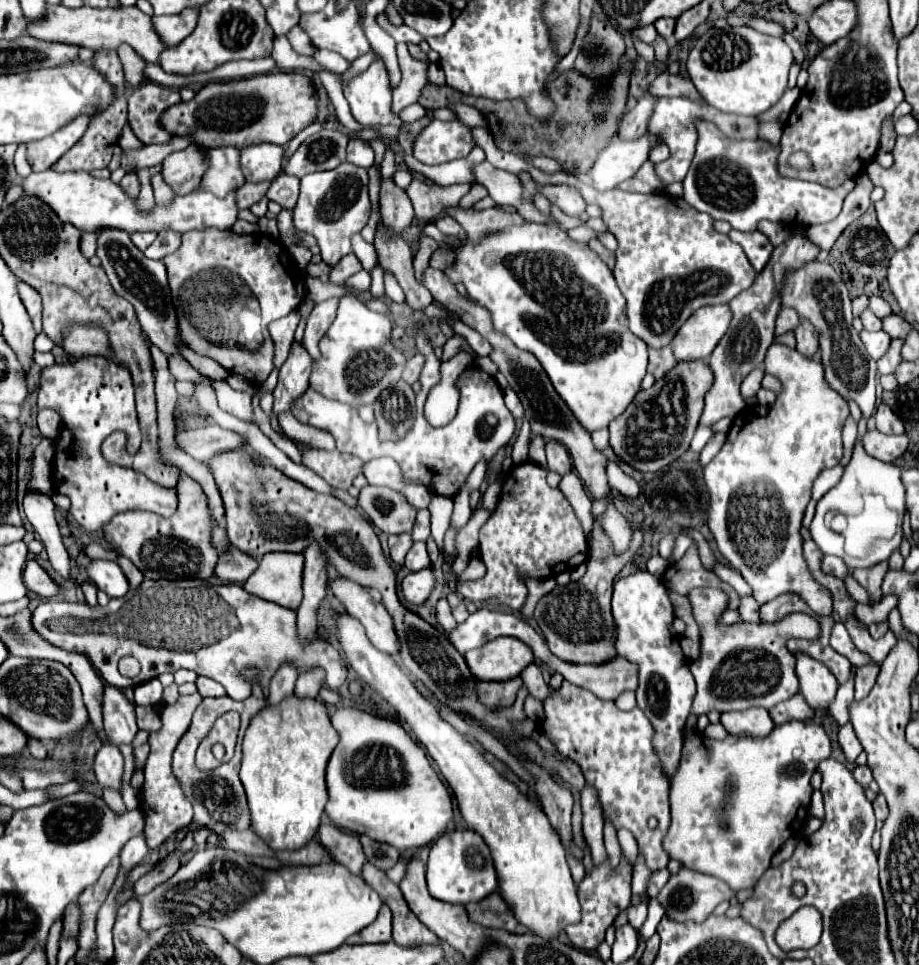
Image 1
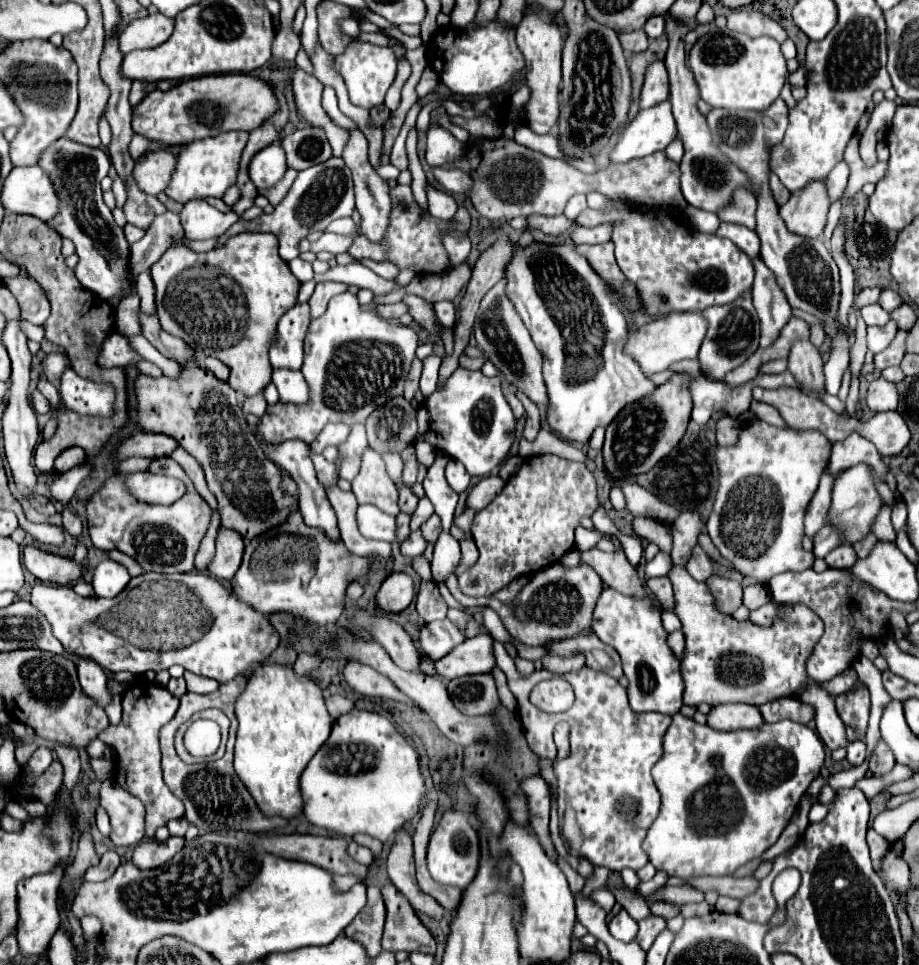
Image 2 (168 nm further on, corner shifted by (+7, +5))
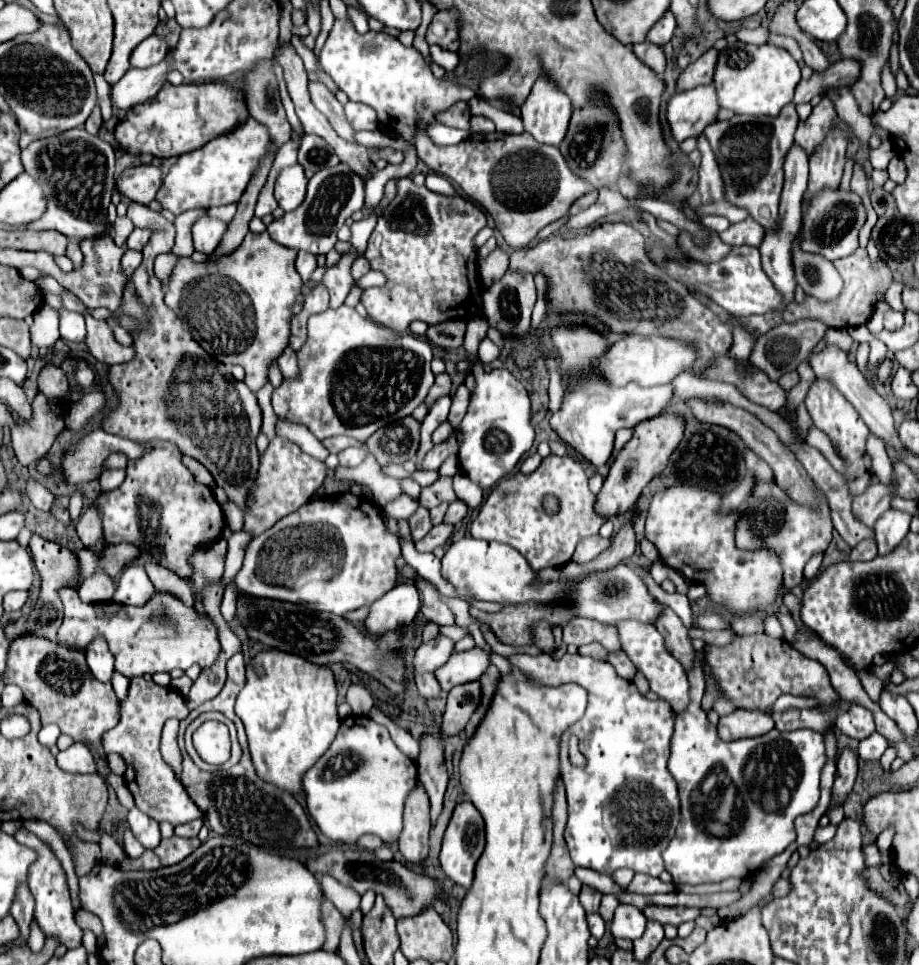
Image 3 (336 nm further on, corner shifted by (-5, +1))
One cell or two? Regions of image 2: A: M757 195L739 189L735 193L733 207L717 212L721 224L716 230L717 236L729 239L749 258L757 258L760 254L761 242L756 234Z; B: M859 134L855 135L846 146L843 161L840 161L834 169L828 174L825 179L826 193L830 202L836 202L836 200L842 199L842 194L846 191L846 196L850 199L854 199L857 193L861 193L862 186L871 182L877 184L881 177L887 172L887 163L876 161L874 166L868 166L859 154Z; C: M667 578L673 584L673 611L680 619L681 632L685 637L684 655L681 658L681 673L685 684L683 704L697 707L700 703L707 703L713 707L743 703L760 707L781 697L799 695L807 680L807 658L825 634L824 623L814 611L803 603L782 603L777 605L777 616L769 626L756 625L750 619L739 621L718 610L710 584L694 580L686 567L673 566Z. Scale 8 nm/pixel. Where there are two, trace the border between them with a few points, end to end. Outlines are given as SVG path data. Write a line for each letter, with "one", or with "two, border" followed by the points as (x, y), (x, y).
A: two, border (721, 222), (736, 222), (754, 230)
B: two, border (843, 161), (848, 167), (846, 190)
C: one

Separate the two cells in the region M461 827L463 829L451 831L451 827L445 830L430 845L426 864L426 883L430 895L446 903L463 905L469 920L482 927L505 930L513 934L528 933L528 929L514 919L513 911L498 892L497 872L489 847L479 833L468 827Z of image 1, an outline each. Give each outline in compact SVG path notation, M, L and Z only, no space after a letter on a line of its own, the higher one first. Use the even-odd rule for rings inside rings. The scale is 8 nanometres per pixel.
M461 826L463 829L445 830L430 845L429 860L426 864L426 883L430 895L446 901L463 905L478 902L492 891L498 890L497 872L489 847L479 833Z
M498 890L478 902L464 903L463 907L472 923L513 934L528 933L528 929L514 919L513 911L505 904Z

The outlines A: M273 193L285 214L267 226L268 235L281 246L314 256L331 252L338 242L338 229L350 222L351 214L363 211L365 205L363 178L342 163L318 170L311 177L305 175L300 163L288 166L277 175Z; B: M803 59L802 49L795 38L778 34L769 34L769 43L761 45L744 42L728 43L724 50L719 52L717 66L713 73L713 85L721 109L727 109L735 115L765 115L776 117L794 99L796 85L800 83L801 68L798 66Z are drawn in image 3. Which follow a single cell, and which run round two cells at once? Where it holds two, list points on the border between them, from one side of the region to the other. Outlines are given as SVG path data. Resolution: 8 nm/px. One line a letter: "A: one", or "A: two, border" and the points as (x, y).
A: two, border (309, 177), (304, 199), (295, 209), (285, 213)
B: two, border (768, 43), (783, 47), (798, 62)

